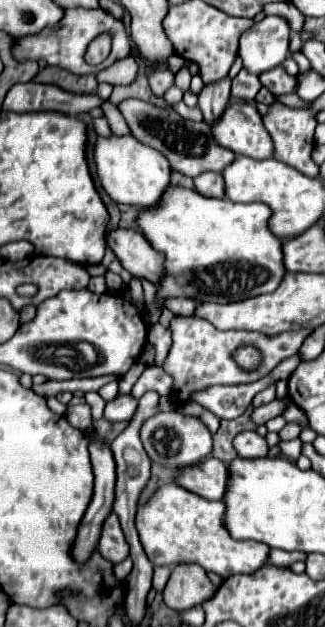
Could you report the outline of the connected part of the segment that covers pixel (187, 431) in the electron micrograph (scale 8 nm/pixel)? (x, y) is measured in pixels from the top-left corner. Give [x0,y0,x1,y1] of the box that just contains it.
[141,412,213,468]

